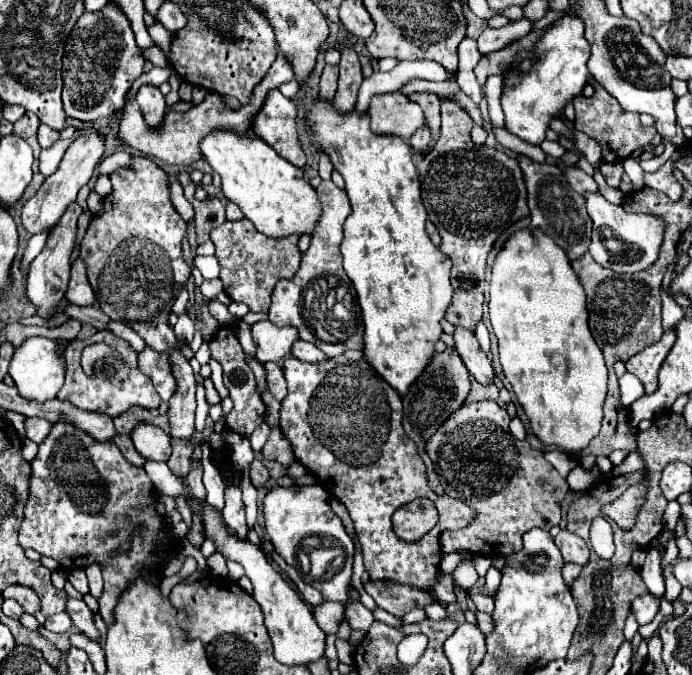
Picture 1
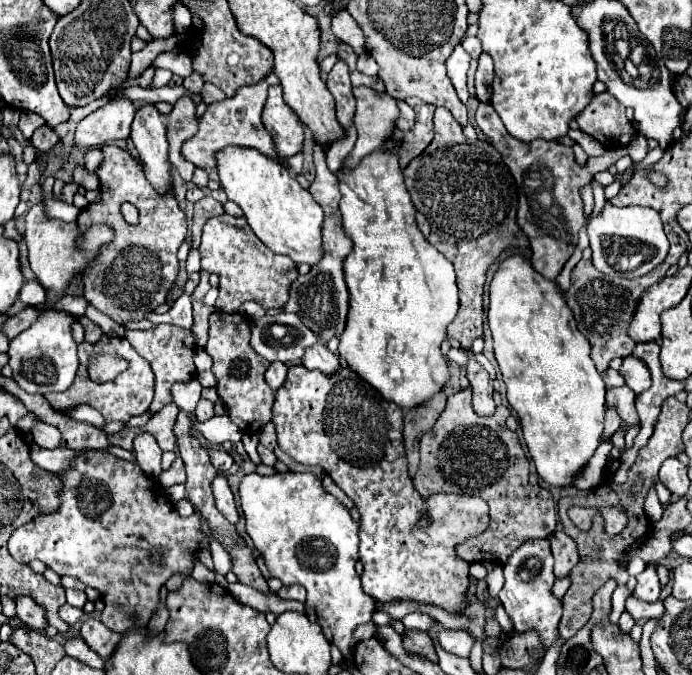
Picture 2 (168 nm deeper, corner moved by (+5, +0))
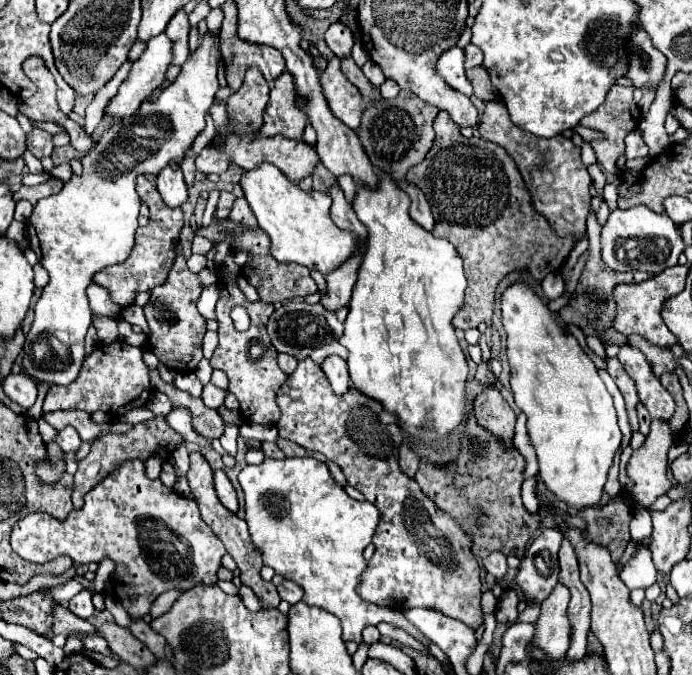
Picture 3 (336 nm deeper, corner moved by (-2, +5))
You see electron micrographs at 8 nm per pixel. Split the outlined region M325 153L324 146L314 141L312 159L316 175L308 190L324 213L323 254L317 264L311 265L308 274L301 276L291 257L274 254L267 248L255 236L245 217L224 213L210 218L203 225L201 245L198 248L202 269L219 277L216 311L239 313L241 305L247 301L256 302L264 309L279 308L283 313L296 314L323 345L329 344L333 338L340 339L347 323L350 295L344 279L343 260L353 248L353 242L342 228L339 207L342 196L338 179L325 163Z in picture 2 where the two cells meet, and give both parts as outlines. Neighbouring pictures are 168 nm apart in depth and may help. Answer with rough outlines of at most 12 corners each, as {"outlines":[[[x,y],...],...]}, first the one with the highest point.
{"outlines":[[[314,141],[308,189],[324,213],[323,254],[289,287],[296,314],[323,345],[340,339],[350,295],[336,174]],[[245,217],[203,225],[202,269],[219,277],[216,311],[279,308],[298,278]]]}

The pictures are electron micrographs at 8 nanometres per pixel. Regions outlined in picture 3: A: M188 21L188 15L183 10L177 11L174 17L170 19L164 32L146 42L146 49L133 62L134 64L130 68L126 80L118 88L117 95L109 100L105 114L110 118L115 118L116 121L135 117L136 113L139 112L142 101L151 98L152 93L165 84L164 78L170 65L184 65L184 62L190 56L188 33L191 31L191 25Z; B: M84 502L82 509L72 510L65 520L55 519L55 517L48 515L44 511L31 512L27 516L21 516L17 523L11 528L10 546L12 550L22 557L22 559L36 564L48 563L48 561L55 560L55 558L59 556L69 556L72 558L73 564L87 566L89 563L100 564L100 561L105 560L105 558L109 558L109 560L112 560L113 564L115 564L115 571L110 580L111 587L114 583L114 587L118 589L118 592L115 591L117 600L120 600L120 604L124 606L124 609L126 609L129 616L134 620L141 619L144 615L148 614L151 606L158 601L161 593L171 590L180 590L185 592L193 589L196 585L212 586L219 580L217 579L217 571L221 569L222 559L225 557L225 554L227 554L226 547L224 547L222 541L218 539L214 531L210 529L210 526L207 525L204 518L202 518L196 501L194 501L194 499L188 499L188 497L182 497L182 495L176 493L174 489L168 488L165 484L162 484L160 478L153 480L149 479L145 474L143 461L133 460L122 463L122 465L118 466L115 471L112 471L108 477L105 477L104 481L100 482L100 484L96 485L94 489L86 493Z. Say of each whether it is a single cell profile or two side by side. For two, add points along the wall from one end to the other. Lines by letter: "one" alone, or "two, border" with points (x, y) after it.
A: two, border (162, 32), (172, 43), (171, 64)
B: one

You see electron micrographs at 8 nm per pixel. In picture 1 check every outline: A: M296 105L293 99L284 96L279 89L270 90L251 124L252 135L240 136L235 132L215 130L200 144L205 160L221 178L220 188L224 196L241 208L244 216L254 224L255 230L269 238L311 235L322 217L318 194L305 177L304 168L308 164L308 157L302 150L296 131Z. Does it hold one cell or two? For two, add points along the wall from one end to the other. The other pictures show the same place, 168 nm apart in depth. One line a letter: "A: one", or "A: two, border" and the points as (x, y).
A: two, border (251, 135), (267, 142), (285, 159), (303, 169)

